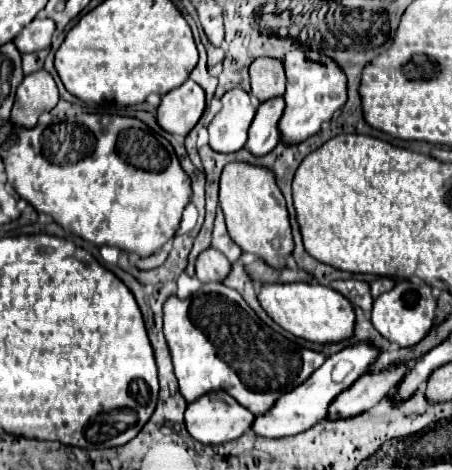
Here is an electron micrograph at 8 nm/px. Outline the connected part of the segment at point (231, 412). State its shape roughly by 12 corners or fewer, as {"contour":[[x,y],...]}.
{"contour":[[209,392],[185,412],[201,444],[247,432],[255,416],[227,392]]}

